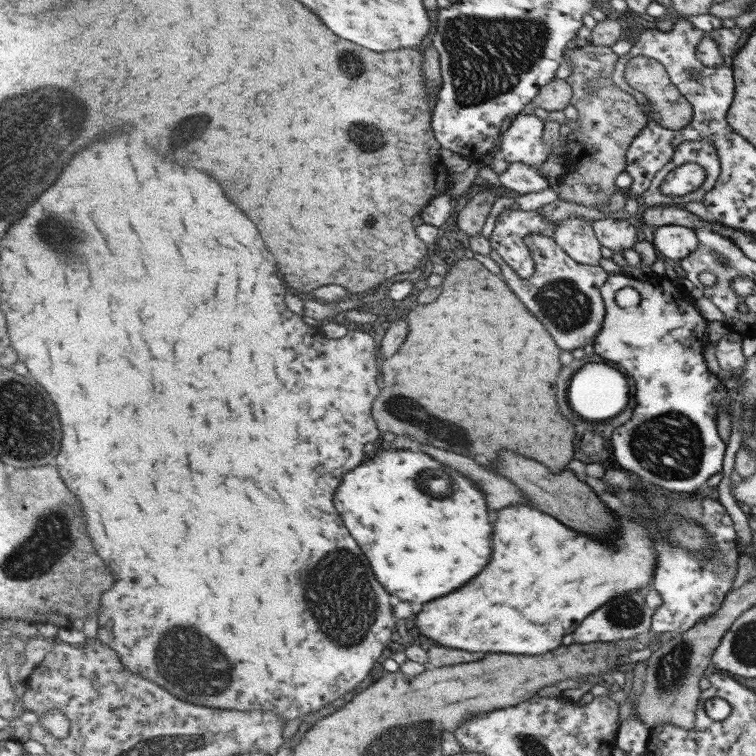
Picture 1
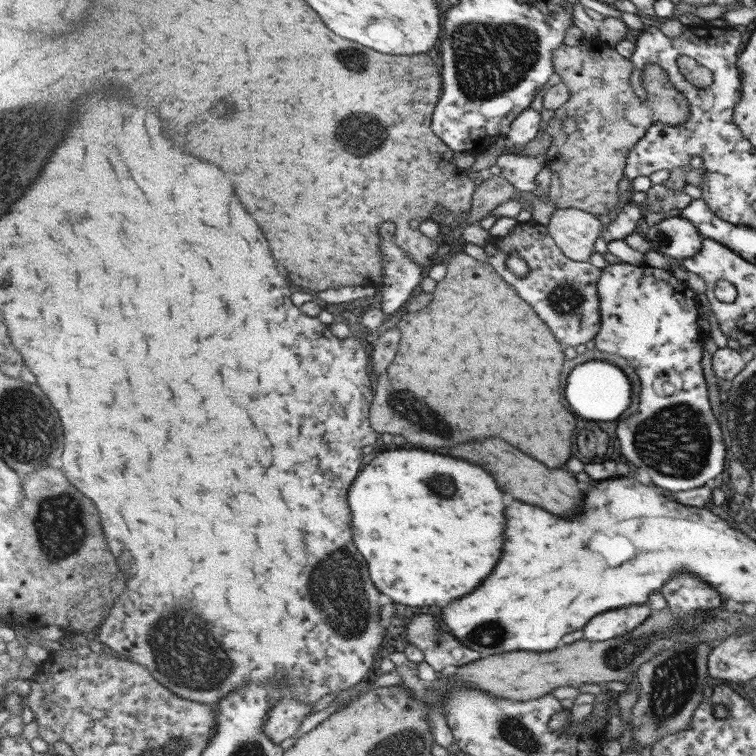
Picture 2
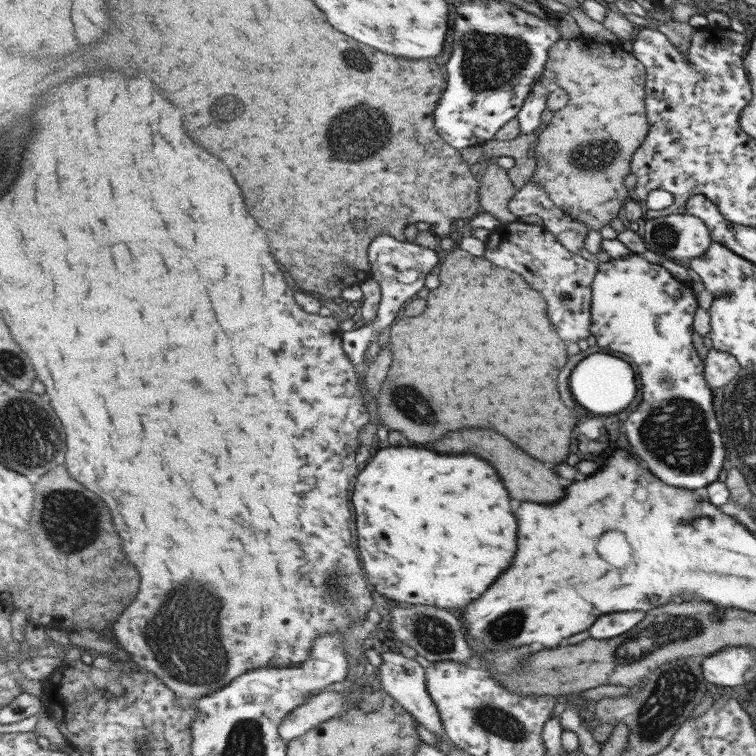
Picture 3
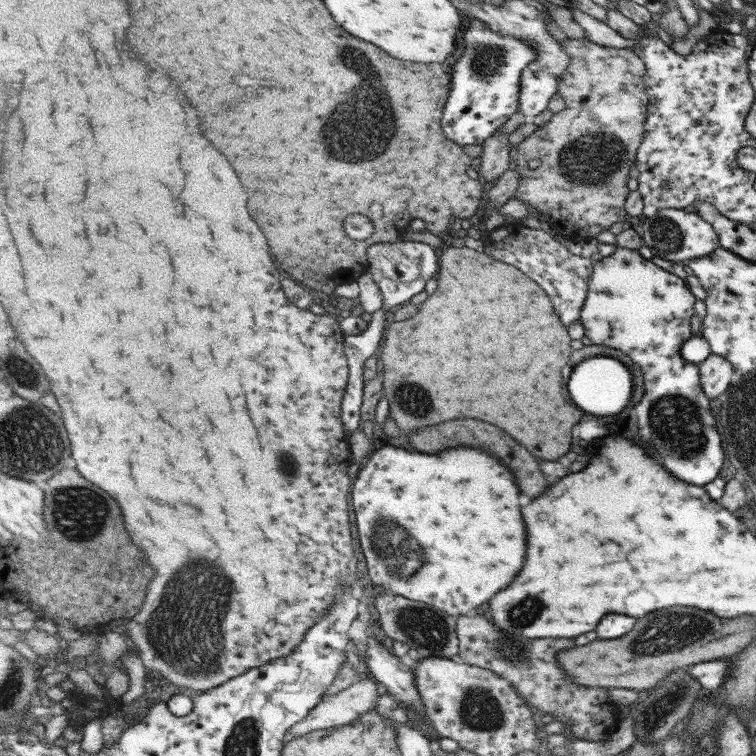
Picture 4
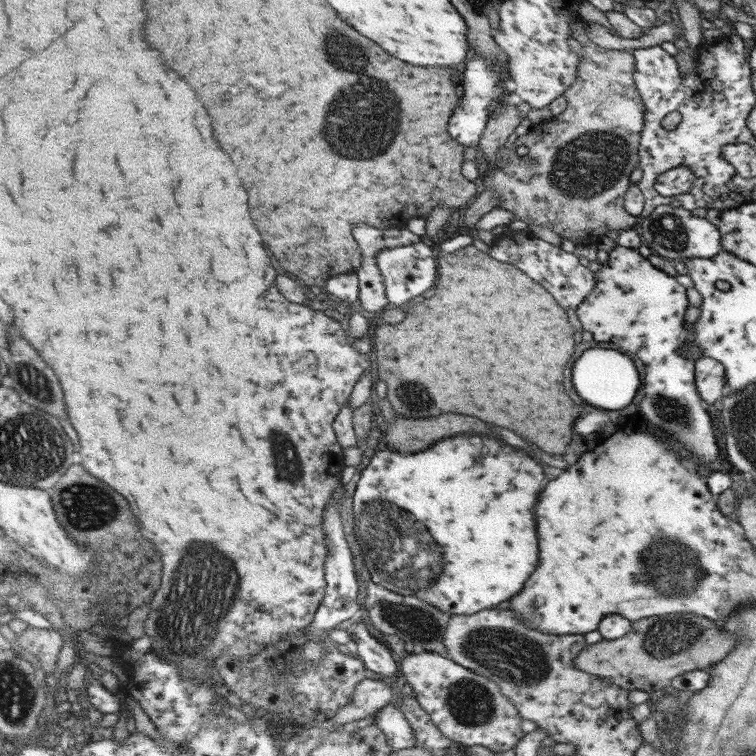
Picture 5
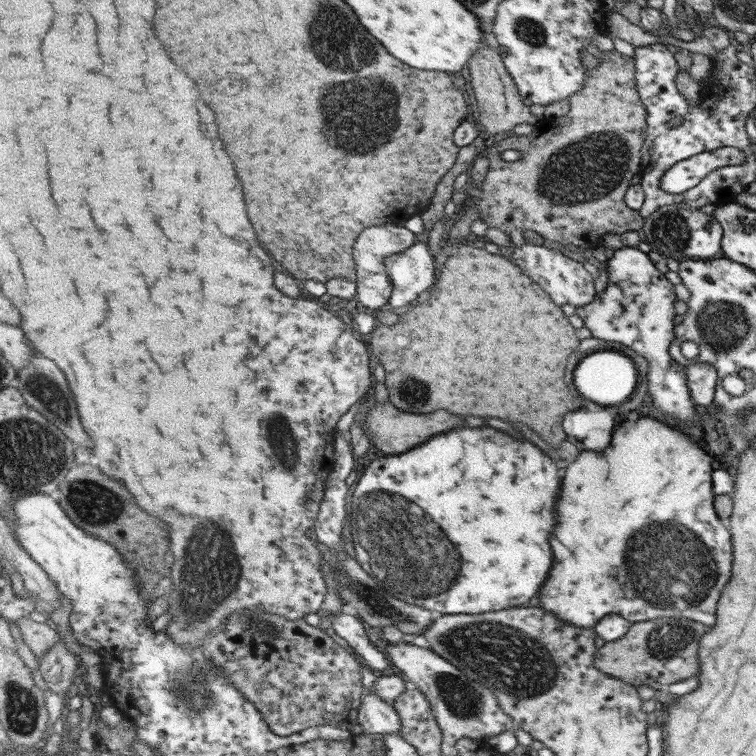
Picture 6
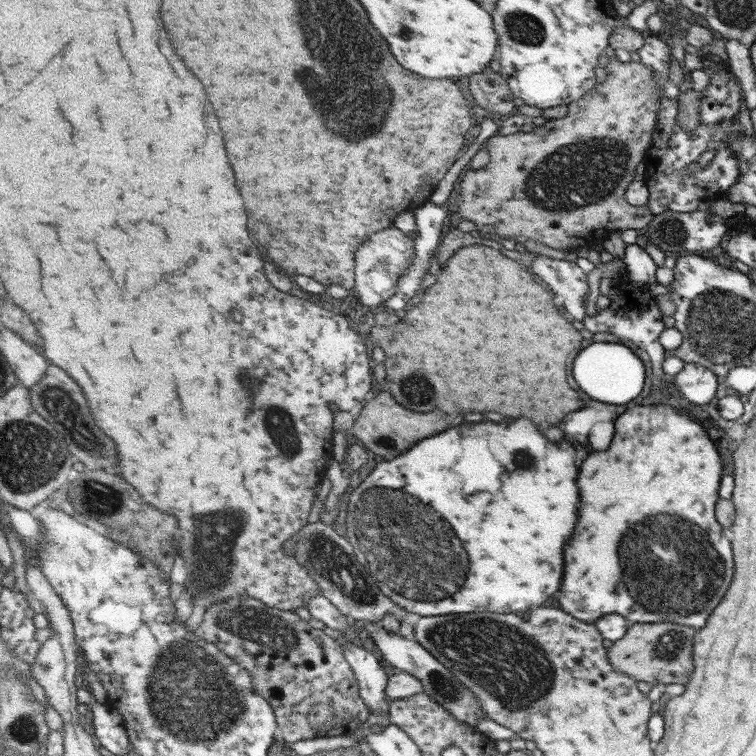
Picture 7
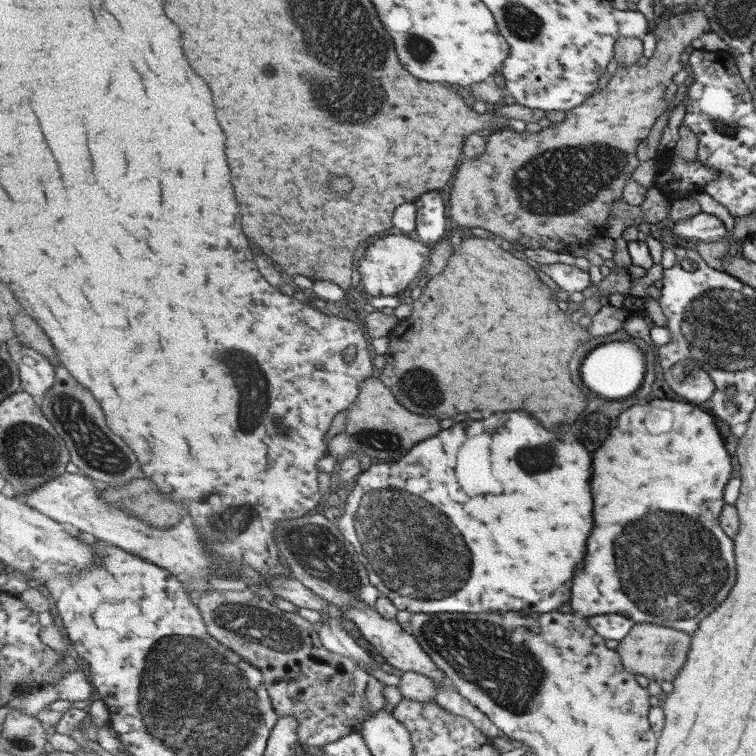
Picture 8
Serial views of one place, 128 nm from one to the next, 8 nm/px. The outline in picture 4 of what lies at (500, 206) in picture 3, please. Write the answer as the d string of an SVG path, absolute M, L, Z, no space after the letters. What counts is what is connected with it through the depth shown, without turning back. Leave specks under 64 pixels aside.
M498 130L483 144L480 156L480 178L492 186L501 174L509 170L509 134Z

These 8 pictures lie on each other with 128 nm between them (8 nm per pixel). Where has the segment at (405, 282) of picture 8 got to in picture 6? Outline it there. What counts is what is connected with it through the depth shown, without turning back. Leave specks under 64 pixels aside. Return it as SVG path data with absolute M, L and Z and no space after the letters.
M379 225L367 228L367 232L362 232L357 242L359 244L355 244L354 259L358 273L356 281L358 303L363 308L375 310L389 304L389 298L393 294L393 284L391 284L385 260L389 256L405 252L410 246L417 243L417 234L402 225Z

